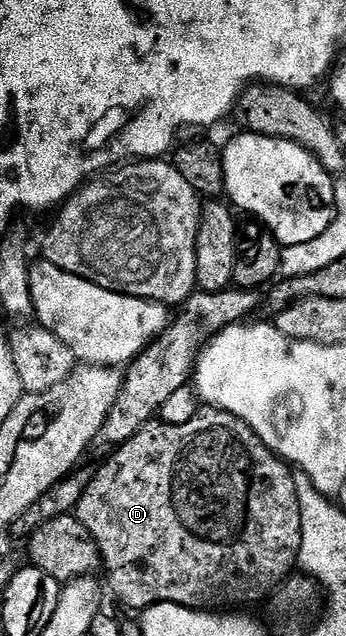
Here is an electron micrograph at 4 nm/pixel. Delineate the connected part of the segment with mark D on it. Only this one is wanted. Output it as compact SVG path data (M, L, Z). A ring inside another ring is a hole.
M206 407L198 411L191 422L148 424L102 464L105 465L93 472L93 481L87 486L83 498L79 498L75 515L79 522L83 522L83 526L87 526L87 530L91 530L91 538L95 538L101 551L103 572L109 575L109 588L127 607L144 610L153 604L178 604L198 610L225 610L228 609L225 608L228 604L253 604L256 600L263 599L273 587L274 591L298 567L301 515L294 469L276 456L257 437L255 430L251 430L251 426L247 426L247 422L243 422L235 414Z

